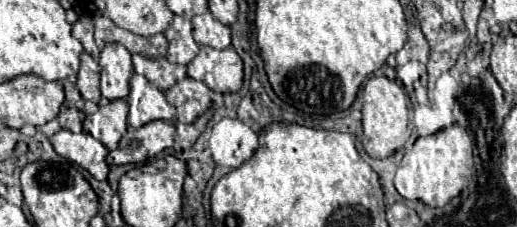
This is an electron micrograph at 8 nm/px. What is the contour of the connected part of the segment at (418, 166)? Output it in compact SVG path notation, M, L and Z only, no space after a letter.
M451 125L429 137L419 137L415 145L405 153L397 169L395 175L397 193L409 201L423 201L429 207L445 207L453 197L457 197L467 187L471 175L475 173L474 144L469 133L459 125Z

